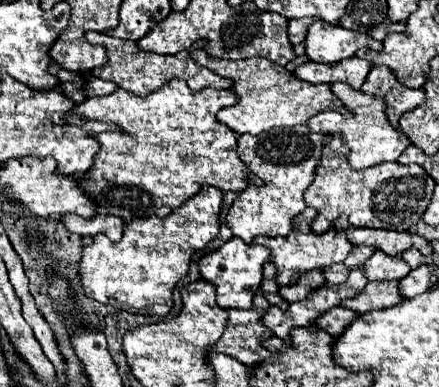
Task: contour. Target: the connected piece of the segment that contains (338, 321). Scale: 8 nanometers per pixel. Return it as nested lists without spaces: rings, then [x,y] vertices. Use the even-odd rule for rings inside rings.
[[[335,307],[335,309],[327,311],[327,313],[323,313],[323,317],[317,317],[317,319],[315,319],[315,327],[319,327],[319,329],[331,333],[333,337],[337,337],[337,335],[343,333],[343,329],[345,329],[355,317],[357,317],[355,311],[345,309],[345,307]]]

